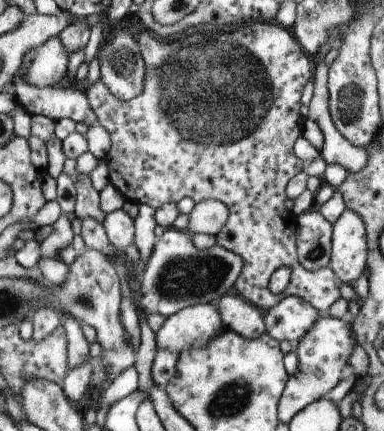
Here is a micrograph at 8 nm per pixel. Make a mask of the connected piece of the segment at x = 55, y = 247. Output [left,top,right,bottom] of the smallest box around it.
[40,173,78,259]

